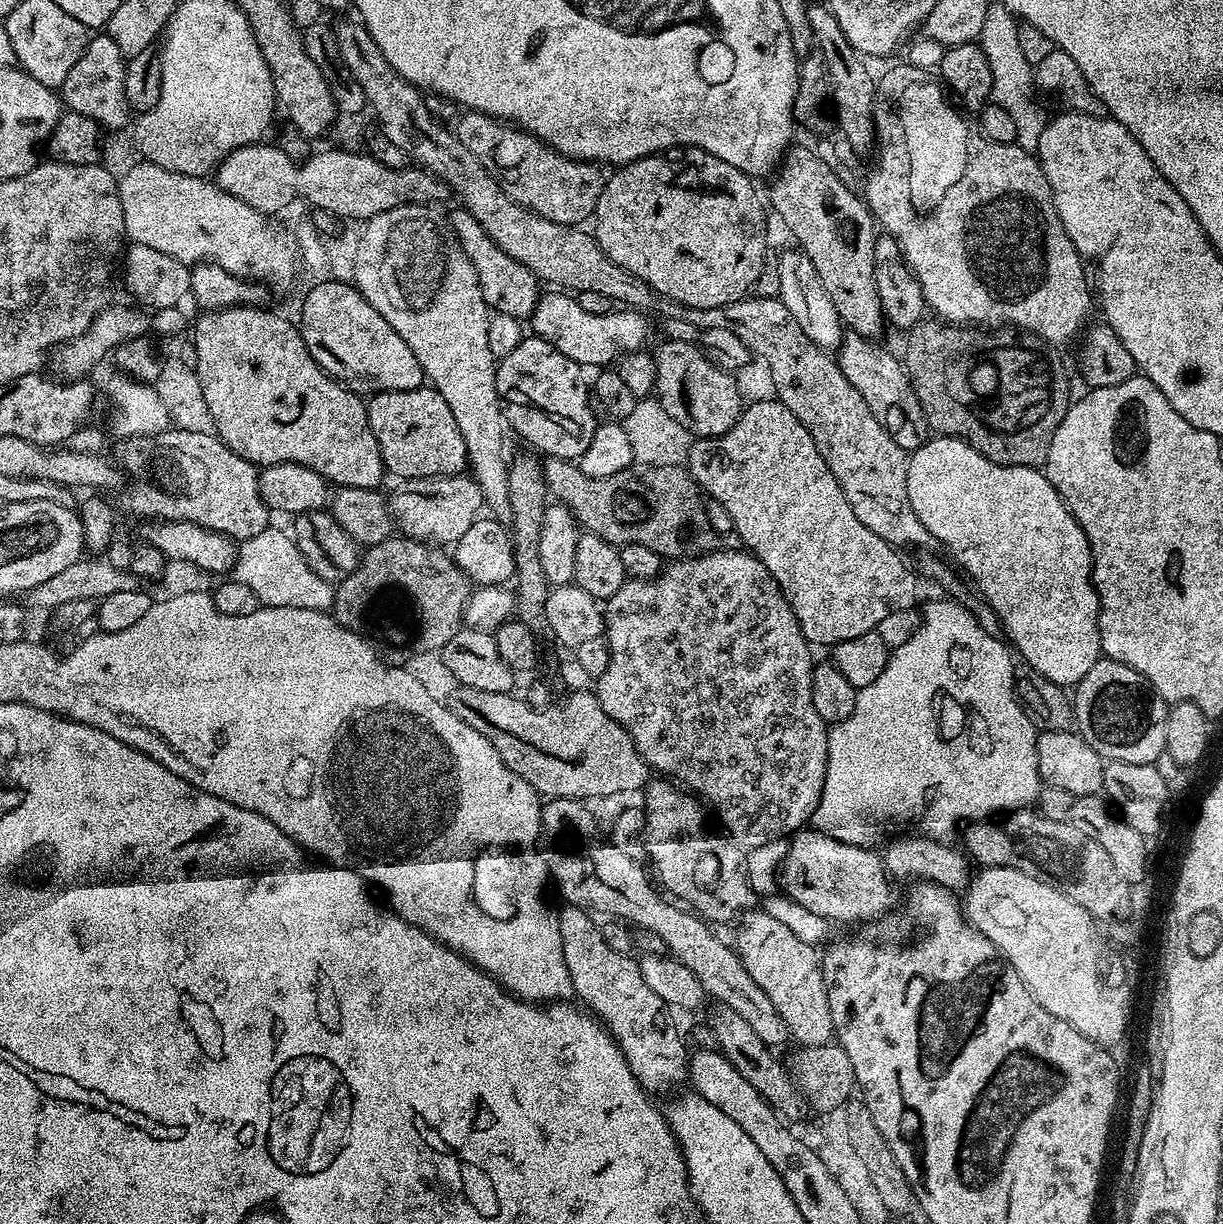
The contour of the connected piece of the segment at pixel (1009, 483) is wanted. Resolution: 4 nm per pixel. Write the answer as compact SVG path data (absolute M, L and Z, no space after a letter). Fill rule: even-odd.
M936 436L925 439L909 455L906 490L918 522L964 567L963 575L969 576L975 591L1000 619L1003 635L1018 656L1020 651L1021 661L1055 684L1079 684L1090 666L1102 659L1100 599L1092 584L1092 551L1082 526L1078 526L1043 471L995 464L958 438Z

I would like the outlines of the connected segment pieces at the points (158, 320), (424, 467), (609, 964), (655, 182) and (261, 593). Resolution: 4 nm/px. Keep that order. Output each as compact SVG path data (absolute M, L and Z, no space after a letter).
M115 306L105 308L96 315L92 325L78 338L67 340L65 344L60 345L51 353L50 368L51 364L53 368L51 371L59 374L65 381L84 378L92 374L88 372L94 371L107 356L109 359L110 354L115 353L116 349L125 344L127 340L139 340L147 337L151 333L148 332L151 328L157 332L157 334L155 333L157 337L176 336L184 328L184 316L180 313L179 307L157 308L151 313L152 320L147 316L147 314L149 315L147 311L136 308L115 308Z
M421 386L411 388L410 390L394 390L393 392L377 392L367 401L368 421L370 430L380 447L380 457L384 459L384 467L389 473L396 476L405 476L405 481L425 480L431 476L458 476L468 468L468 455L466 454L466 442L462 442L462 430L458 430L458 422L454 422L454 413L451 412L450 406L446 406L446 398L431 386Z
M570 903L563 907L558 912L558 930L562 934L562 954L575 999L581 1005L588 1004L584 1005L587 1011L606 1025L630 1070L645 1089L653 1093L668 1092L675 1084L685 1083L690 1048L684 1045L668 1005L643 980L639 963L631 960L629 953L612 949L604 941L605 933L596 929L596 920L587 911Z
M681 147L679 150L669 151L667 154L657 154L654 156L644 156L641 160L635 160L630 164L617 167L613 176L607 177L602 194L598 198L598 206L594 213L596 220L596 230L594 237L598 246L603 250L608 258L622 270L628 271L634 278L640 278L657 293L674 303L680 304L683 308L717 308L726 306L735 300L742 300L749 295L756 287L756 280L762 274L764 256L770 252L768 246L768 224L764 221L765 201L760 201L760 196L756 193L753 177L747 172L738 170L730 166L730 162L722 162L714 154L702 151L701 148Z
M269 526L260 540L243 541L237 551L232 569L232 578L253 590L263 607L278 606L327 611L331 609L335 587L331 581L314 574L297 547L293 537L284 531Z

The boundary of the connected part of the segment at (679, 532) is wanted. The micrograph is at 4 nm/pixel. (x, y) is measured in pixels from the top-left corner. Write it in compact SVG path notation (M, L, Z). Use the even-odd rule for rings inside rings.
M547 457L543 461L543 466L547 493L557 503L564 504L571 510L577 523L585 531L592 532L617 548L628 544L647 546L661 558L673 560L707 555L719 547L699 485L692 479L691 473L681 465L656 466L634 462L626 470L606 478L591 478L582 472L577 463L556 457Z

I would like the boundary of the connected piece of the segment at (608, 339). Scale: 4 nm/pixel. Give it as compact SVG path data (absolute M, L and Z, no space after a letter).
M562 290L548 291L541 295L536 309L531 314L531 331L546 342L550 342L550 346L566 354L566 358L570 358L574 363L608 366L611 365L608 363L612 359L613 363L617 358L629 352L639 352L647 345L644 344L648 340L648 320L644 317L647 315L636 310L613 310L605 316L589 314L586 310L582 310L575 295Z

